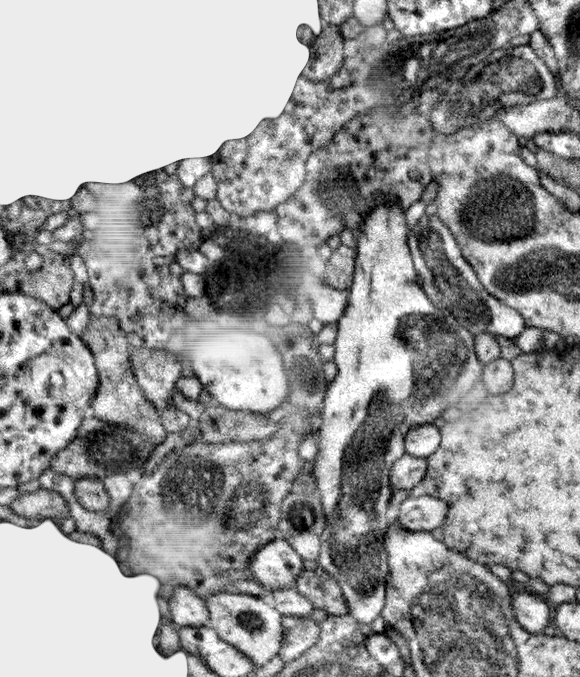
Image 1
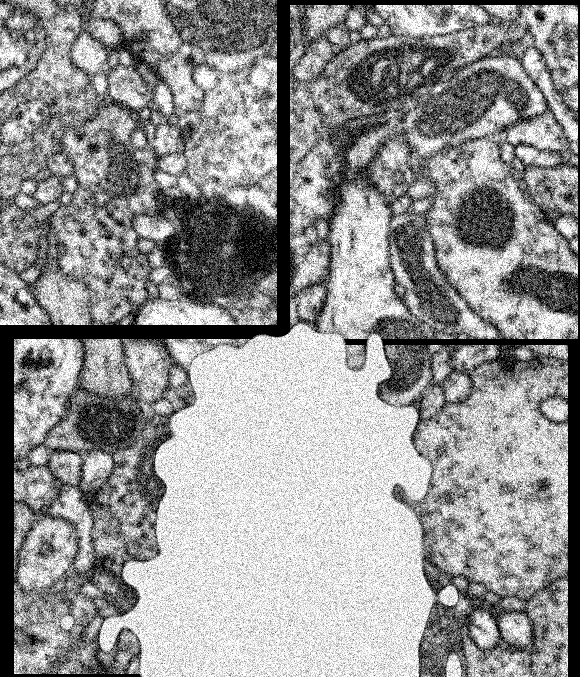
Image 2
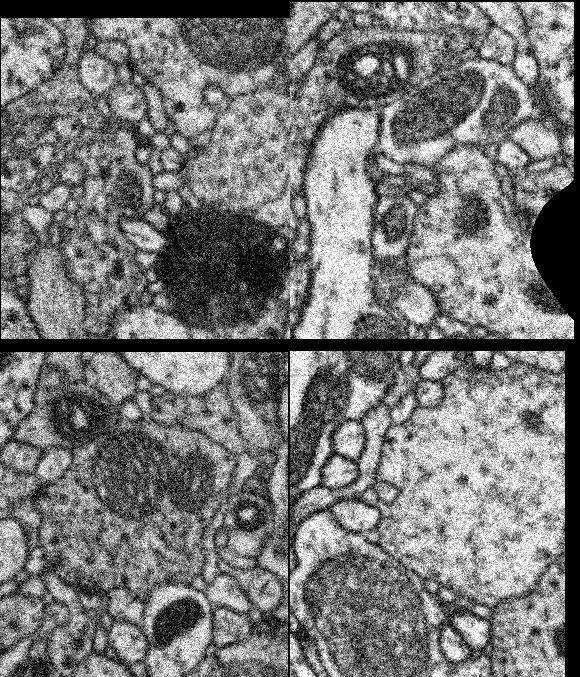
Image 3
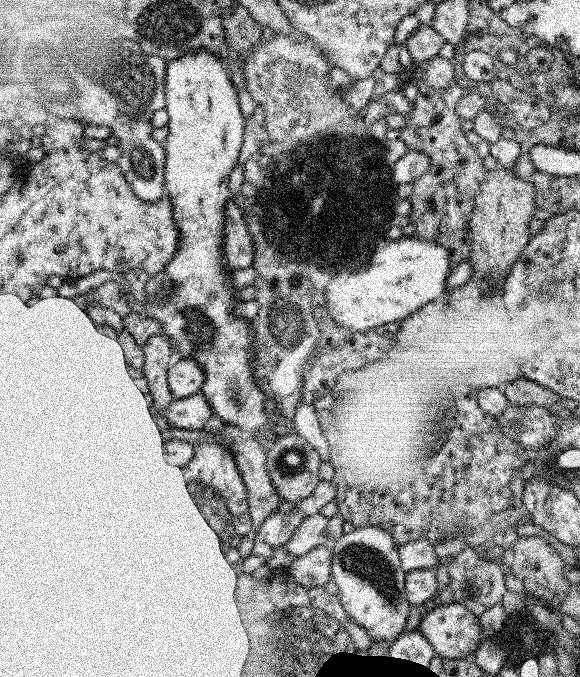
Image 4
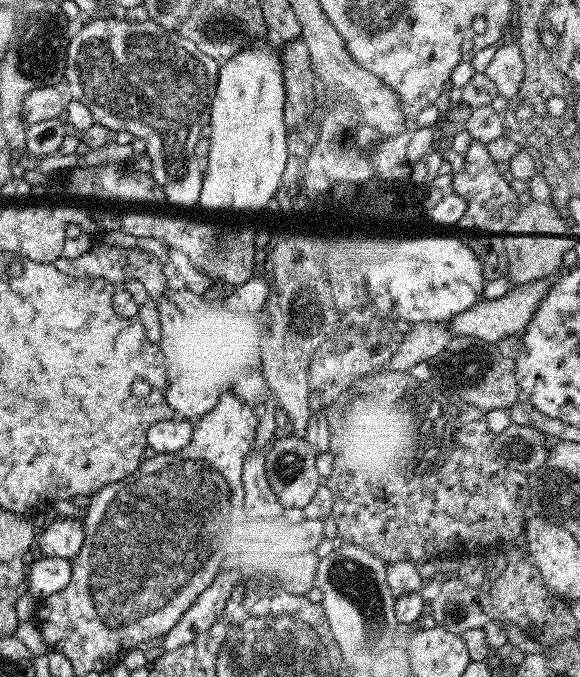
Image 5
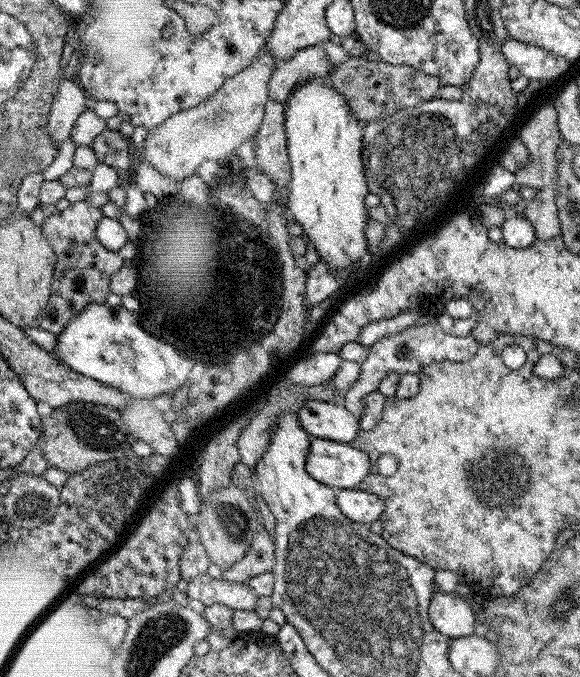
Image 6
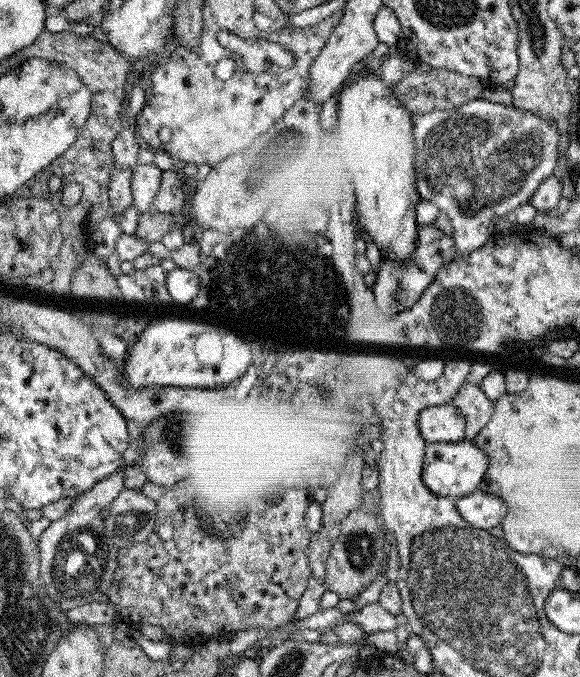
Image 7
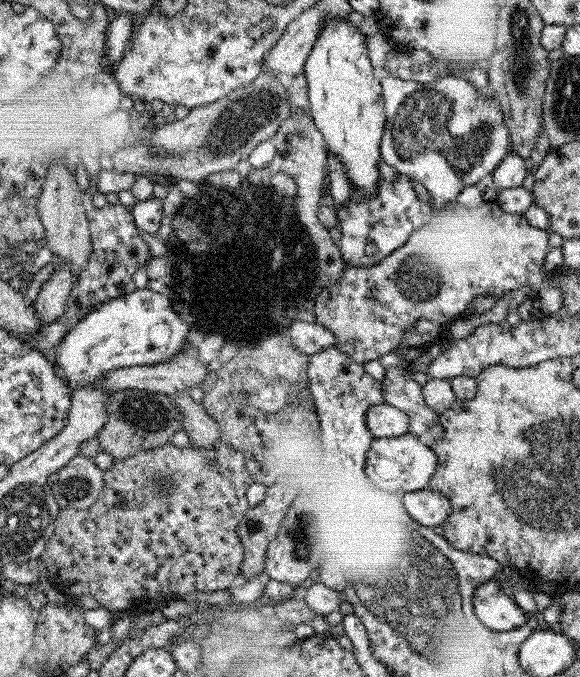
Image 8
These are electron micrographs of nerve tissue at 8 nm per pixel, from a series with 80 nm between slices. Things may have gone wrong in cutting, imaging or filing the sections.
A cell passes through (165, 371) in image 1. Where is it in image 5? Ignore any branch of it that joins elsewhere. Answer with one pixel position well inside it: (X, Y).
(422, 343)

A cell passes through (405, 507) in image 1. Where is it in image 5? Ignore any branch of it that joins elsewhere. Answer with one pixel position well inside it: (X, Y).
(164, 438)

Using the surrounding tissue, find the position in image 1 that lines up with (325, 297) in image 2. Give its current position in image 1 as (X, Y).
(350, 298)

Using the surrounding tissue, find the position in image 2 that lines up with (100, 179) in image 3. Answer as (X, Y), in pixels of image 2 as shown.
(98, 166)

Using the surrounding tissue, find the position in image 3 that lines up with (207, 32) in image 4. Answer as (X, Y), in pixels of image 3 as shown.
(333, 79)

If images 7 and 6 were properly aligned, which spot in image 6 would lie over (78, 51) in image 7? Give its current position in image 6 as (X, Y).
(23, 5)

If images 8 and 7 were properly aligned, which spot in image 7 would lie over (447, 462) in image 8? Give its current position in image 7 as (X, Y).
(503, 461)

